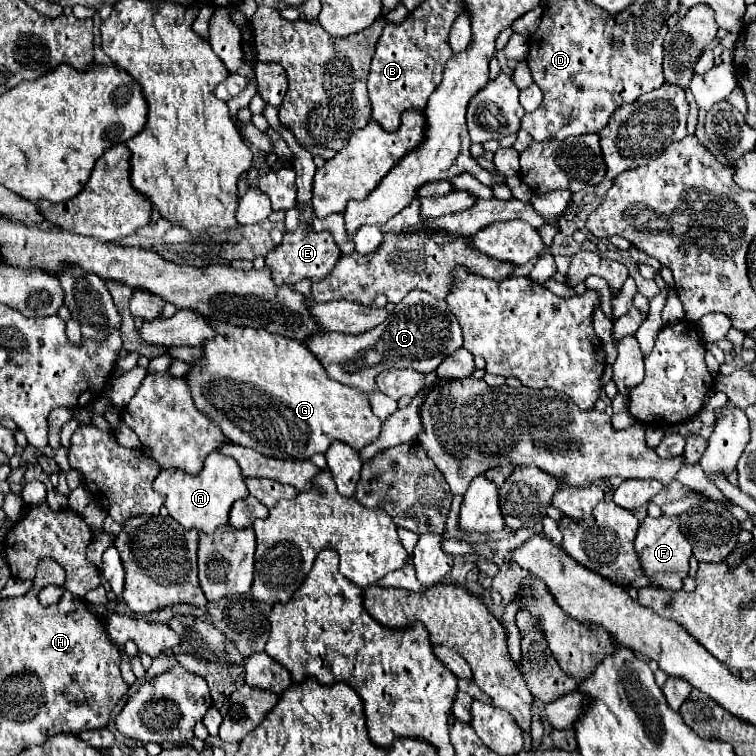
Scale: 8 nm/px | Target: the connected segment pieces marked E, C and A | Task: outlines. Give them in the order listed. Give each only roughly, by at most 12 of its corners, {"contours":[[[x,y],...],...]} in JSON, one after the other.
{"contours":[[[285,231],[267,253],[275,283],[323,279],[341,257],[329,231]],[[411,291],[363,335],[315,335],[331,379],[375,393],[391,367],[433,373],[463,345],[439,301]],[[219,451],[199,475],[163,469],[153,481],[185,529],[227,525],[249,495],[239,463]]]}

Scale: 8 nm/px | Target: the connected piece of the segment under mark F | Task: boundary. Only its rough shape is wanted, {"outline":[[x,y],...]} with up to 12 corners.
{"outline":[[645,517],[635,551],[645,575],[681,589],[691,543],[679,517]]}

